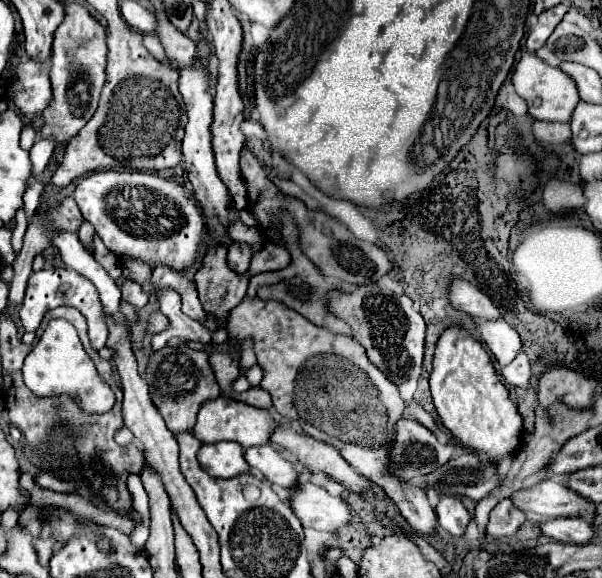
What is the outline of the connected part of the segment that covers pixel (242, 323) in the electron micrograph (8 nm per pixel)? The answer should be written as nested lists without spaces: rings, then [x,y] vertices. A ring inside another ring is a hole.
[[[245,297],[231,309],[225,329],[237,341],[253,341],[253,351],[263,369],[261,387],[269,391],[273,409],[279,415],[299,421],[309,437],[333,445],[357,473],[383,487],[411,529],[435,535],[437,517],[425,491],[407,483],[401,485],[389,473],[389,445],[405,401],[399,397],[397,385],[369,361],[355,339],[317,327],[297,311],[281,305],[281,301],[263,301],[261,297]]]

